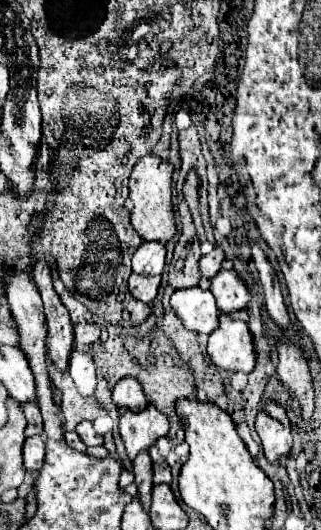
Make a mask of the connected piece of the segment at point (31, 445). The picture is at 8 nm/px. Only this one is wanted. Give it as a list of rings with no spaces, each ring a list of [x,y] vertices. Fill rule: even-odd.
[[[30,436],[24,442],[24,466],[26,470],[40,470],[44,458],[44,440],[42,436]]]

